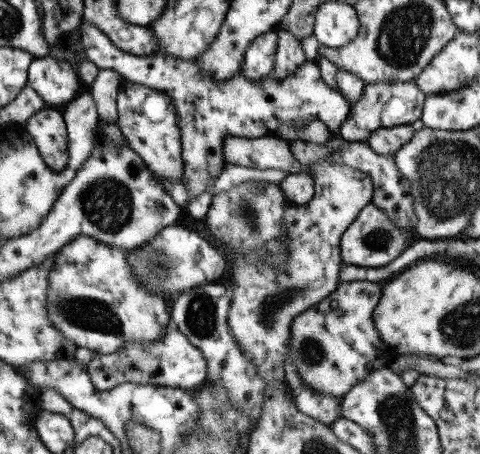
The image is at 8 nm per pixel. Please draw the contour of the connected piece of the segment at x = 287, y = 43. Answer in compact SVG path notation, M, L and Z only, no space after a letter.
M278 27L278 49L275 53L275 65L271 76L277 81L289 77L295 69L301 67L307 61L302 49L302 43L290 35L287 29Z

